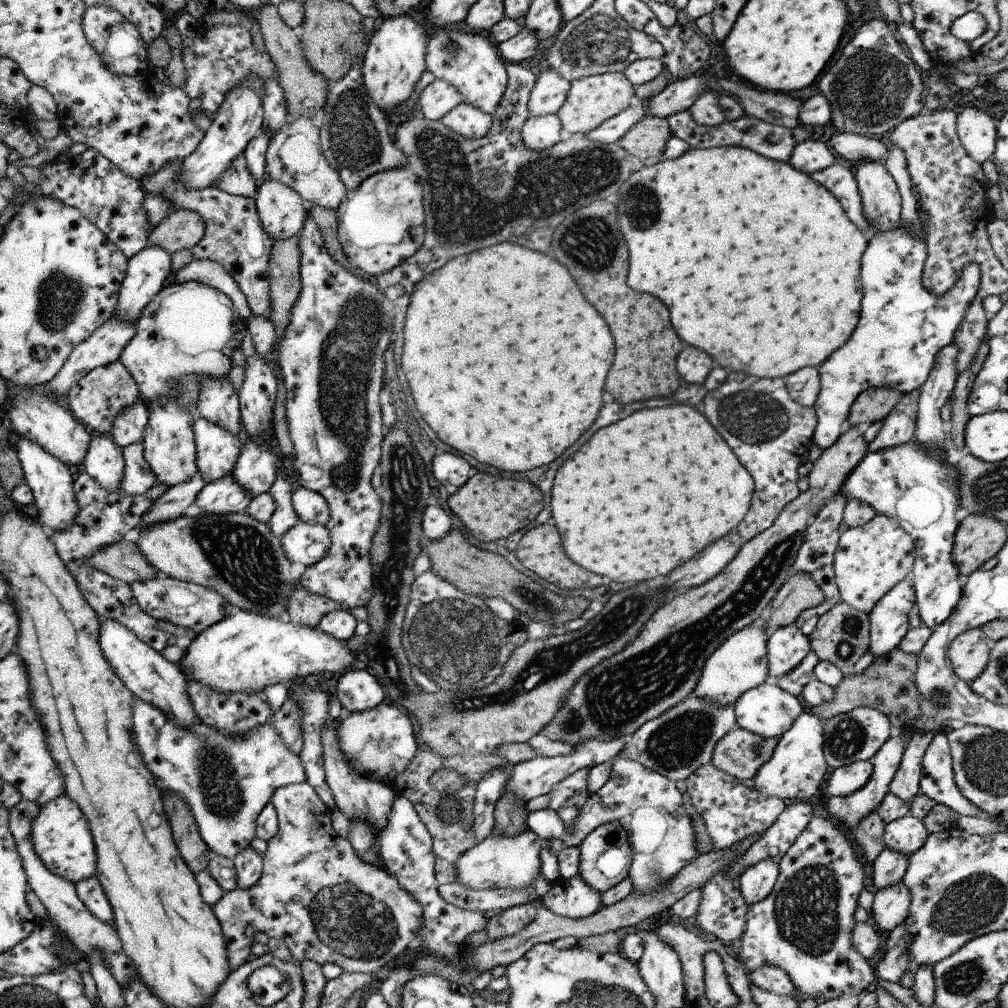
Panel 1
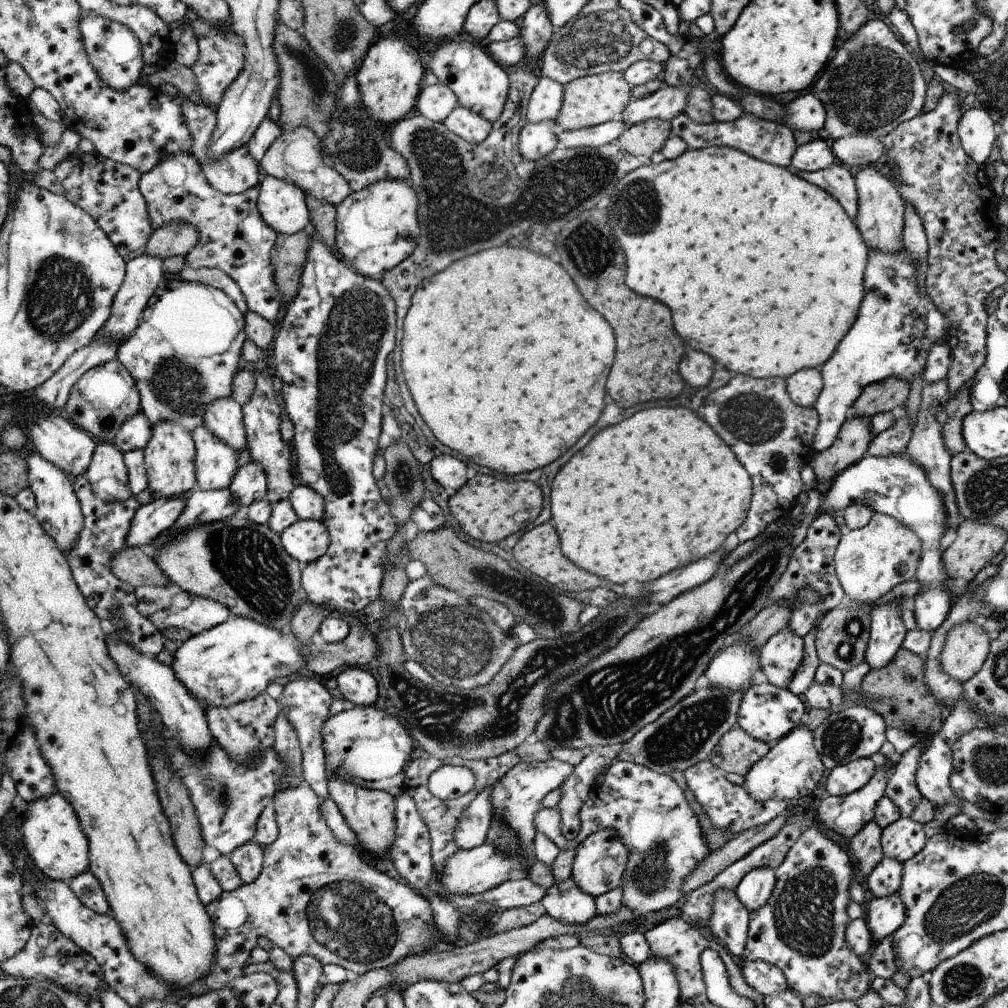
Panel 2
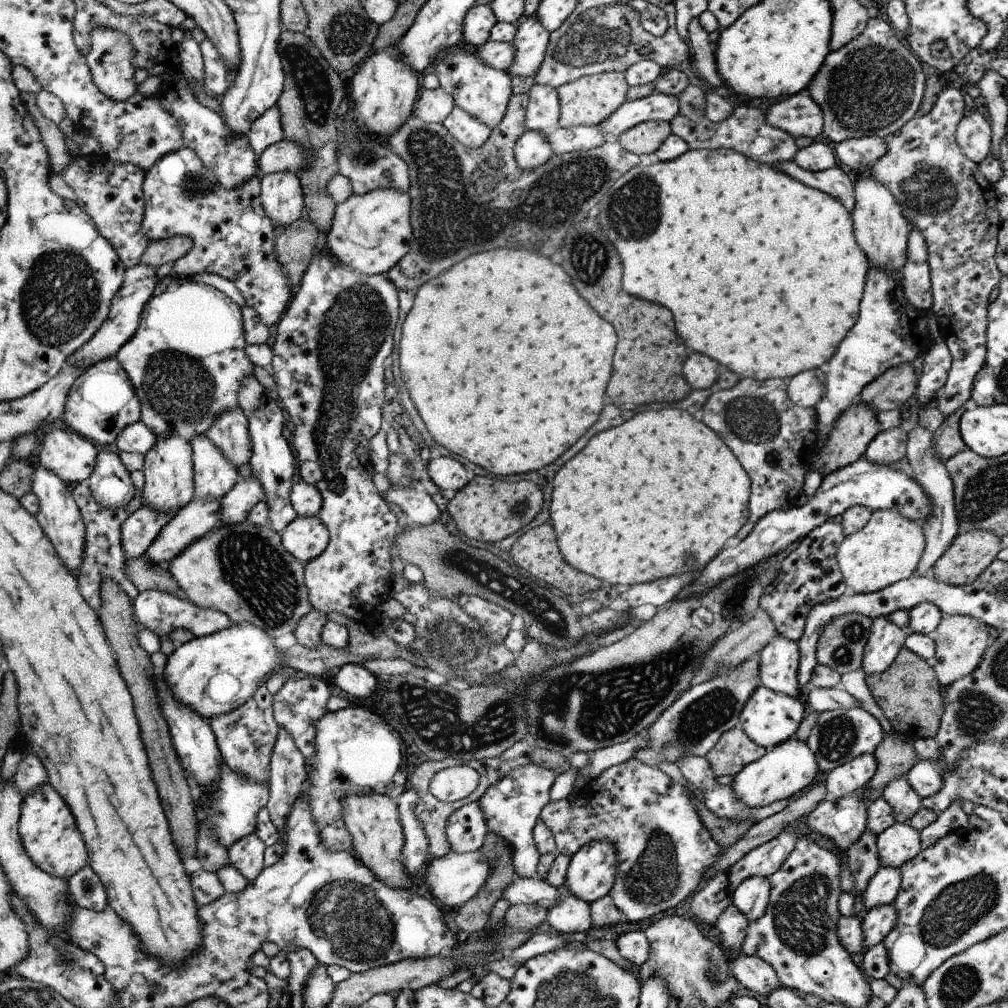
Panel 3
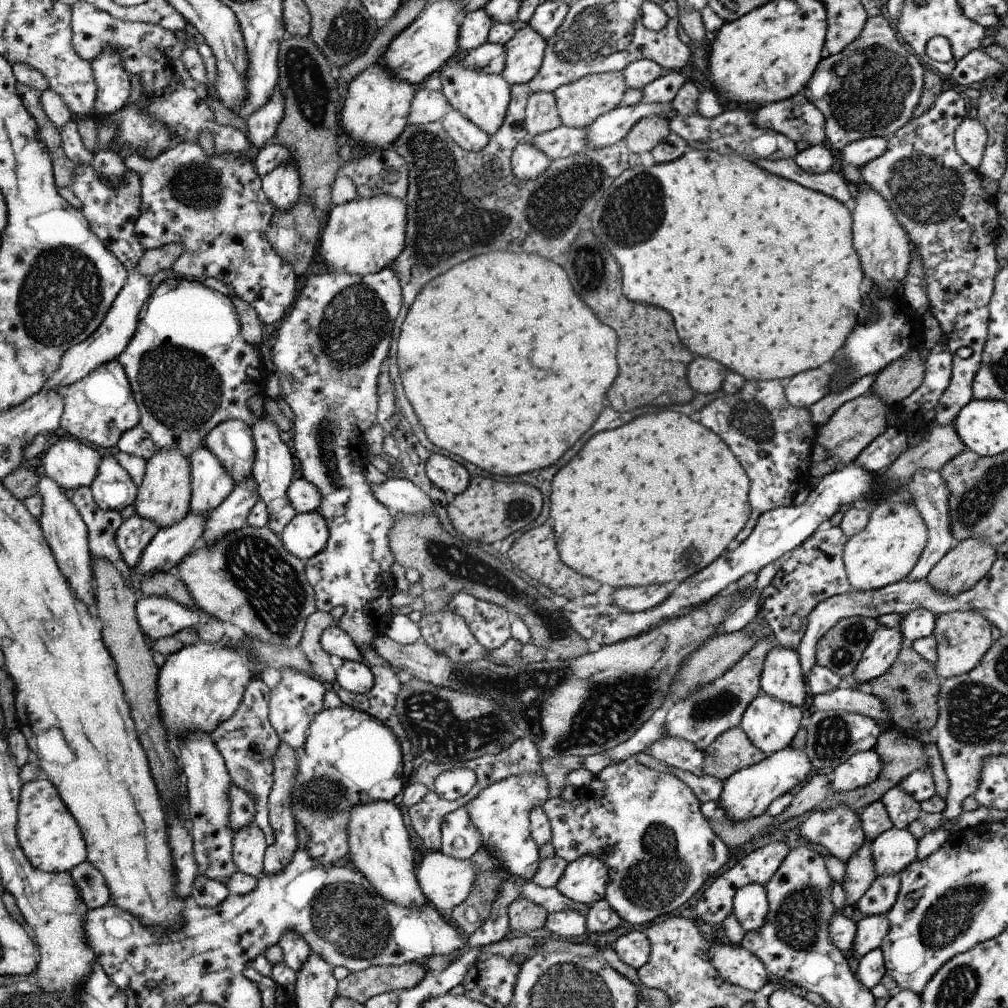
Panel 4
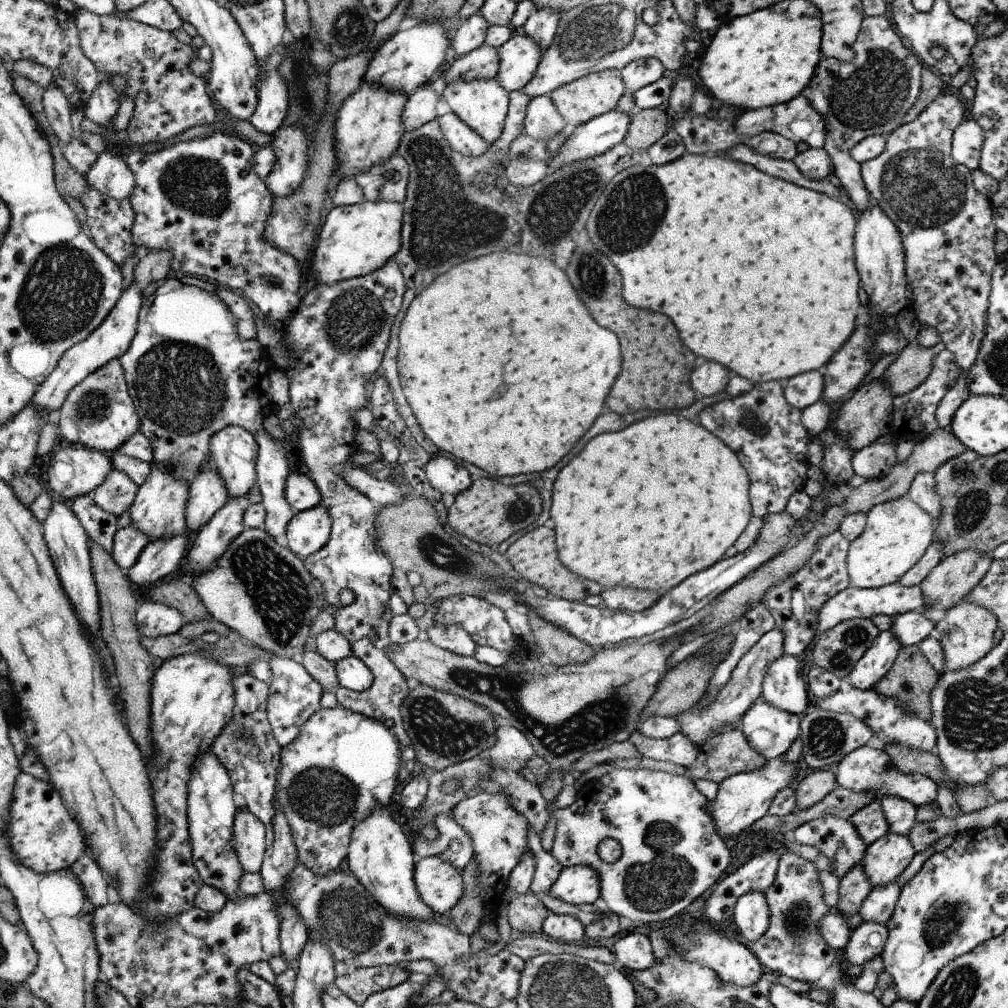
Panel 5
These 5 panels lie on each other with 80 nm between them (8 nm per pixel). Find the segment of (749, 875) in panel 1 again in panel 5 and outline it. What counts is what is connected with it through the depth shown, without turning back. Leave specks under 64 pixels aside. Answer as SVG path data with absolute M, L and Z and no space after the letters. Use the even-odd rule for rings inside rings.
M746 892L738 900L733 922L738 927L739 936L747 942L762 938L770 925L769 905L764 892Z

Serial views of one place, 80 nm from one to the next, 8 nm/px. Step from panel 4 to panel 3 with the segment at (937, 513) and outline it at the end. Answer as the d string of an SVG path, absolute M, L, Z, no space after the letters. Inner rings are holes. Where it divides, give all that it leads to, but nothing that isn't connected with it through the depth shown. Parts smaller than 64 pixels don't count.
M916 427L909 433L907 440L908 474L922 487L931 504L931 511L925 518L923 533L925 549L918 563L916 576L930 574L936 561L946 552L958 535L958 519L955 511L953 482L946 470L944 461L933 454L933 433L923 427Z

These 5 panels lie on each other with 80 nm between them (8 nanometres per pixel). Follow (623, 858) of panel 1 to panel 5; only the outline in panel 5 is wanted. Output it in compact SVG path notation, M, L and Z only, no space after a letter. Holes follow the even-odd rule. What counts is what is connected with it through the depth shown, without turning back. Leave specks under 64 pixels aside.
M584 864L564 867L549 894L569 904L600 903L601 879L594 868Z

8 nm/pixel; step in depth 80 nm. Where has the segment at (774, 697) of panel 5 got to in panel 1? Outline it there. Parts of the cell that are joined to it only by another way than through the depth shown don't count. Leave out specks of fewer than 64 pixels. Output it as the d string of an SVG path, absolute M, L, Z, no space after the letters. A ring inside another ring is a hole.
M796 624L775 630L768 636L769 680L774 682L800 666L811 647Z

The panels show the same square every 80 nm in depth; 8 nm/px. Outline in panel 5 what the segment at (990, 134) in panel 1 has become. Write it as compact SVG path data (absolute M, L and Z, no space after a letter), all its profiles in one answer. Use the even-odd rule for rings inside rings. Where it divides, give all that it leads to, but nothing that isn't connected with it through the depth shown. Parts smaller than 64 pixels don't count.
M966 120L953 134L952 158L970 171L979 169L984 142L984 130L980 128L980 124L976 120Z

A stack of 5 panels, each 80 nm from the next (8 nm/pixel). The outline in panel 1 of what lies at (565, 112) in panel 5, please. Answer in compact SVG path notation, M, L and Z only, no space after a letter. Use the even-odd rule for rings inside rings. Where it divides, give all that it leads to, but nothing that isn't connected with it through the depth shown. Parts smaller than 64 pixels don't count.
M624 72L602 73L590 75L581 79L574 79L569 88L569 96L561 110L557 112L561 128L569 130L571 134L586 134L593 131L605 120L625 111L635 99L635 86Z

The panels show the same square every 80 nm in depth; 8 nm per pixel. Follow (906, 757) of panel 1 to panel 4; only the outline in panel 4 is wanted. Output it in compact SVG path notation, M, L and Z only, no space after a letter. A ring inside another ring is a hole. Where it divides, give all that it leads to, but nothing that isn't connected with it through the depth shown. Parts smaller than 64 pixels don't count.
M903 783L886 792L881 802L888 810L893 827L896 829L909 829L910 824L919 818L923 810L920 803L914 801L914 798L905 792Z

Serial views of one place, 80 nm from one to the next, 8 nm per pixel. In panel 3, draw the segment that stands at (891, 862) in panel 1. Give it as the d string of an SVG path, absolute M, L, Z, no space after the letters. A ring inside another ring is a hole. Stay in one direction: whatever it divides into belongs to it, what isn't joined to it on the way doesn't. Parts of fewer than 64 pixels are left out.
M881 866L870 879L867 889L859 897L859 905L866 911L880 905L892 905L900 885L901 870Z

